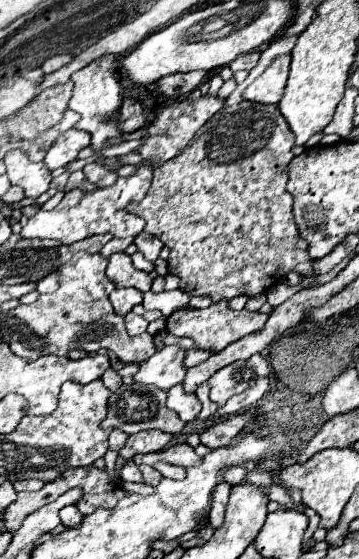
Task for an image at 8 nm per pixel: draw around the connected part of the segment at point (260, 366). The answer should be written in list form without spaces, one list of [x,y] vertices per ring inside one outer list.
[[[255,354],[249,360],[239,360],[213,374],[209,380],[209,396],[217,406],[225,406],[231,396],[241,394],[243,390],[253,386],[259,376],[269,376],[269,366],[261,354]]]

